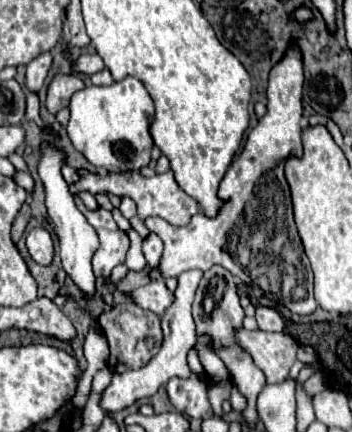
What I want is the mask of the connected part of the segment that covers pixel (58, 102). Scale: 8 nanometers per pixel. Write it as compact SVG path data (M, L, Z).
M59 74L53 78L53 82L49 84L49 92L47 92L47 108L51 114L57 114L61 108L69 106L71 96L77 90L83 90L83 80L75 74Z

